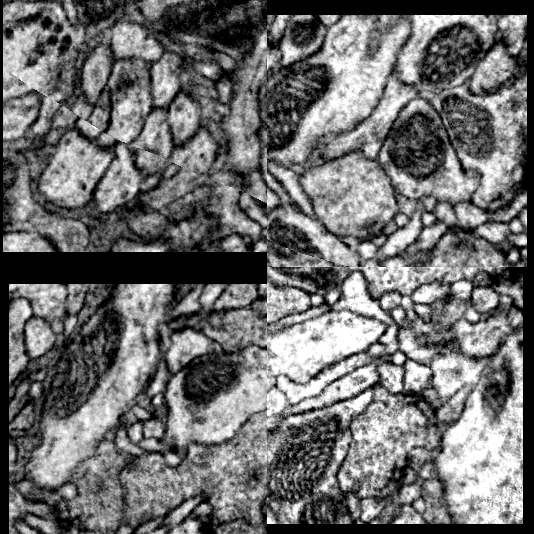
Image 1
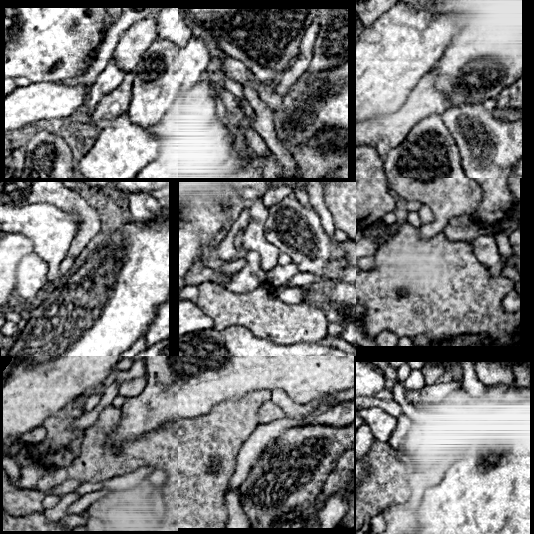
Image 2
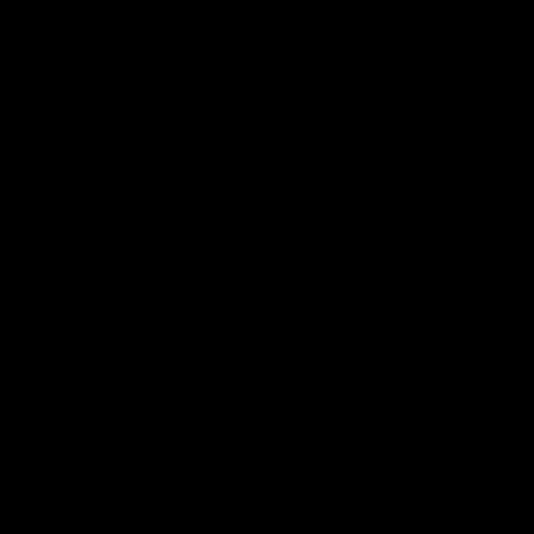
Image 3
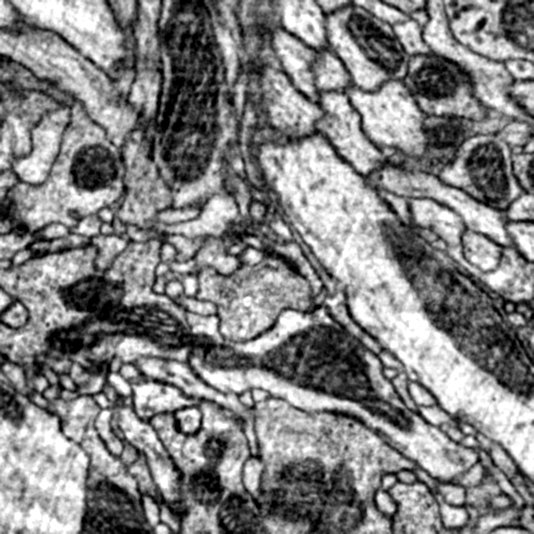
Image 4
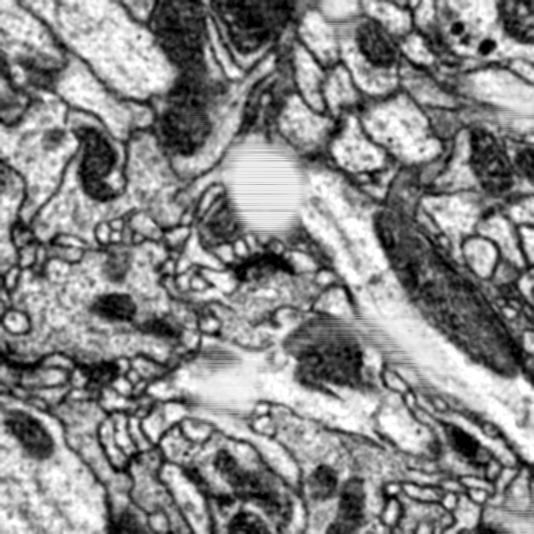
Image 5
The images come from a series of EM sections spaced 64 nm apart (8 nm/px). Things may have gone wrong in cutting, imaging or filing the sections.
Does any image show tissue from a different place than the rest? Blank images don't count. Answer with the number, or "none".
none

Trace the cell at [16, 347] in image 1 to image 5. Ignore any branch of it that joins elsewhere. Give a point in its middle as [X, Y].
[496, 226]

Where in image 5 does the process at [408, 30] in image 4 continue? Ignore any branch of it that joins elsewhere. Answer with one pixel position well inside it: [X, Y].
[413, 45]

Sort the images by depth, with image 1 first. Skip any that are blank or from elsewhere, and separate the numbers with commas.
1, 2, 5, 4

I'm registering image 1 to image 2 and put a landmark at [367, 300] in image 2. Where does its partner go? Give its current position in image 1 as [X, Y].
[361, 269]

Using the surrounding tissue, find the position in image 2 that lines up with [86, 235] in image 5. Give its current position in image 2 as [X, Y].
[442, 216]

